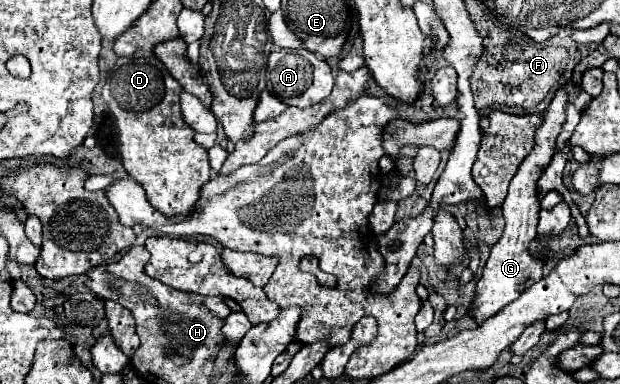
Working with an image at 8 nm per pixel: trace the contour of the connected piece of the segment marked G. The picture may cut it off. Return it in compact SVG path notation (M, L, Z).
M565 85L557 89L553 101L549 103L543 123L537 129L535 147L533 151L523 159L521 167L517 169L517 175L509 183L509 193L505 197L503 215L505 215L505 231L503 237L493 245L491 255L483 267L483 275L477 281L477 297L473 301L473 317L477 323L483 323L491 317L491 311L501 311L505 305L515 301L527 287L537 283L543 273L543 261L533 259L529 253L529 243L537 237L537 223L539 223L539 197L537 197L537 181L543 175L545 167L551 163L551 157L555 153L555 139L561 131L561 125L565 123L565 111L567 111L567 91Z

